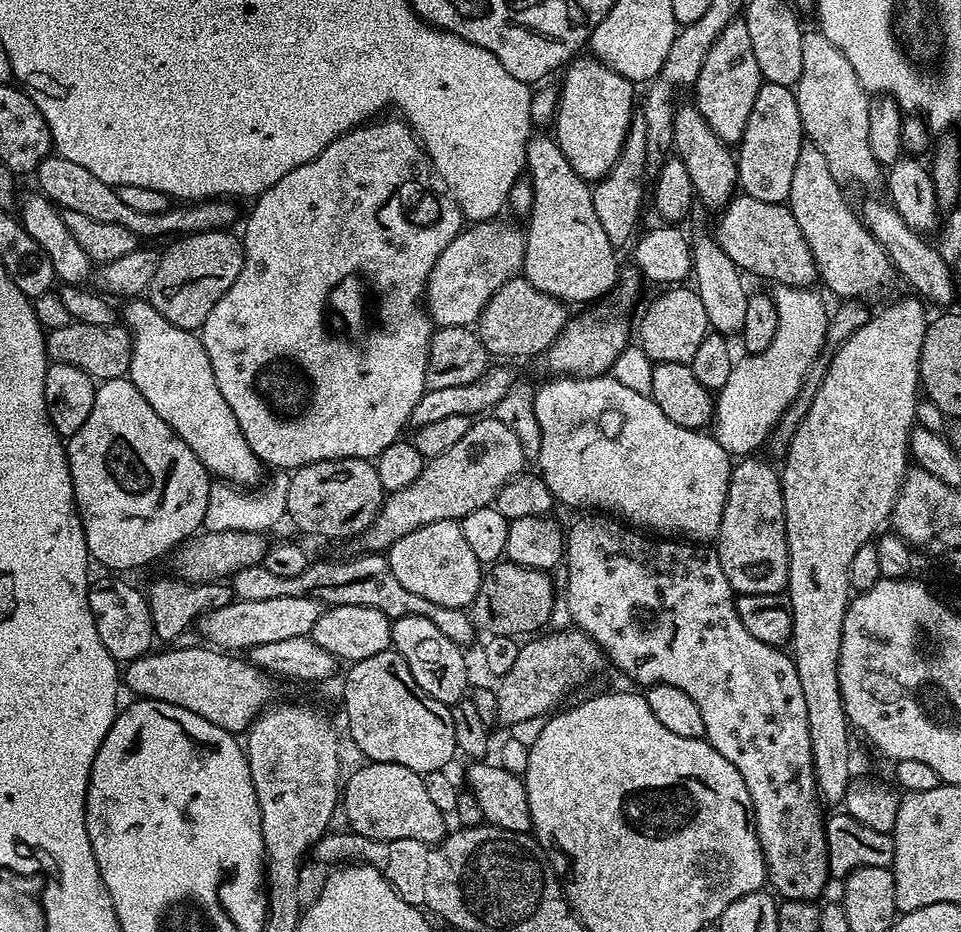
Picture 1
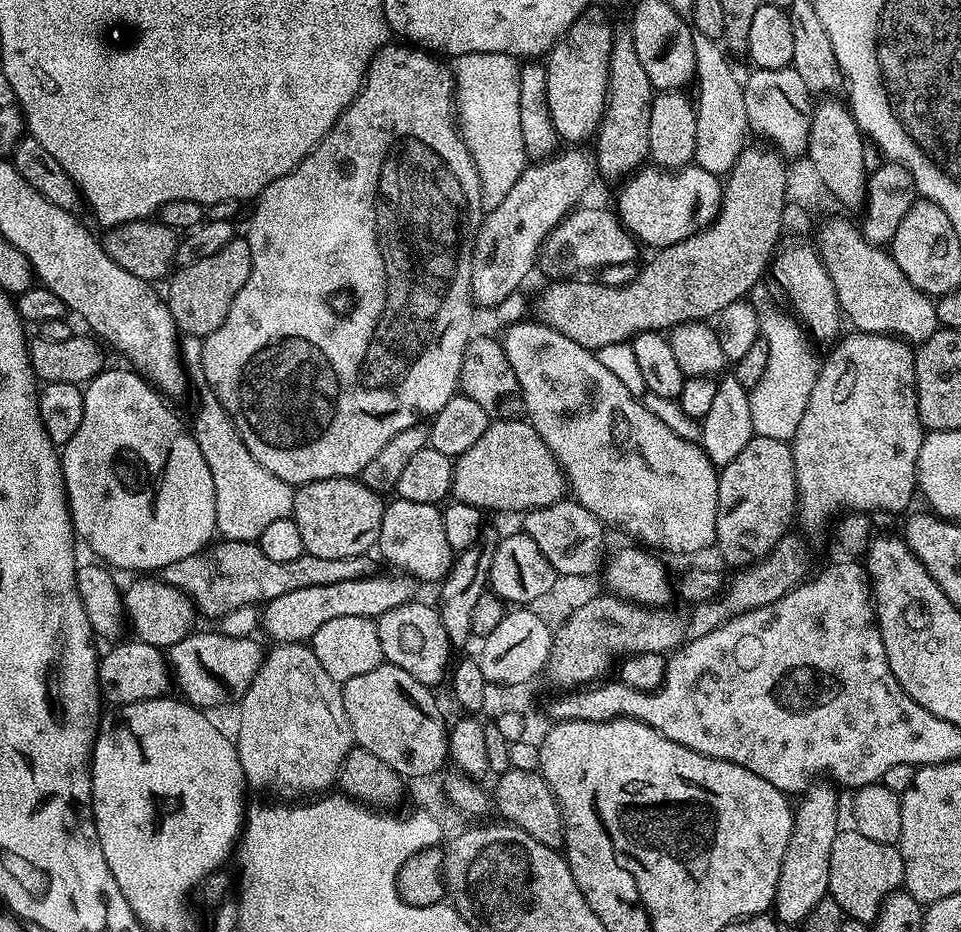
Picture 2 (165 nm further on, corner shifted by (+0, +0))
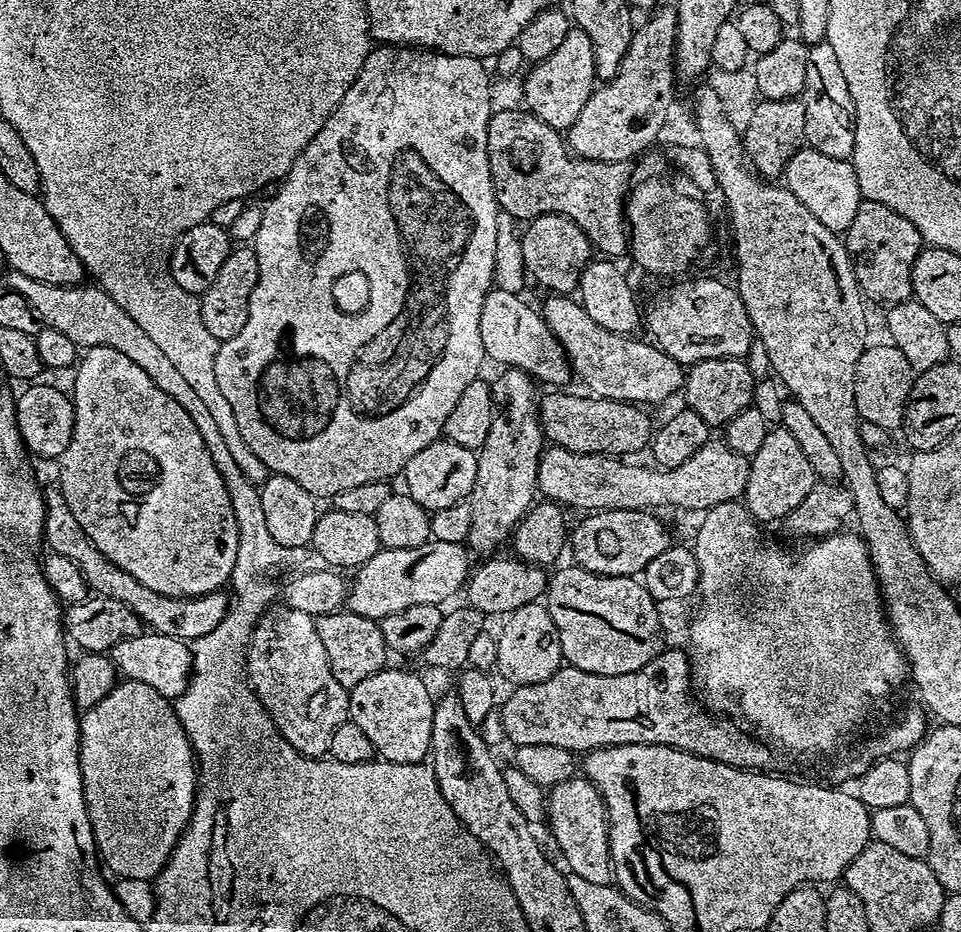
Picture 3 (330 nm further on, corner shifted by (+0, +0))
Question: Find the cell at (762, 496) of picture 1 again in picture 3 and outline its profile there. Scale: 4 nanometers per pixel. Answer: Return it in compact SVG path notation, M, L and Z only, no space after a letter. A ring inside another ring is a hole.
M782 426L769 427L762 446L750 456L750 467L746 478L746 490L742 503L748 509L748 515L761 525L767 526L771 520L783 521L806 494L817 484L814 466L810 466L809 459L798 446L794 434Z

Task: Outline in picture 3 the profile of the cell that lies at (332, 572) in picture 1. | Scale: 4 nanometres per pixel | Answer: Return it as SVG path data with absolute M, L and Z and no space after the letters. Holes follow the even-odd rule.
M52 486L52 489L44 492L44 507L43 543L49 544L47 547L51 551L62 554L62 558L70 558L70 562L74 562L74 566L78 566L82 578L95 595L114 598L114 602L122 602L122 606L130 606L130 610L134 610L134 614L138 614L141 625L145 629L158 634L166 634L170 638L191 642L202 638L202 634L210 634L210 630L214 630L214 626L218 626L218 622L222 622L222 618L227 614L230 607L230 596L227 591L211 592L205 596L158 594L158 590L150 590L150 586L142 586L142 582L138 582L138 578L134 578L134 574L126 574L126 570L122 570L122 566L110 562L110 558L106 558L106 554L102 554L102 550L98 550L94 546L94 542L90 542L90 538L86 538L82 526L78 526L78 518L74 518L74 514L70 514L70 506L66 506L66 498L62 498L59 487Z

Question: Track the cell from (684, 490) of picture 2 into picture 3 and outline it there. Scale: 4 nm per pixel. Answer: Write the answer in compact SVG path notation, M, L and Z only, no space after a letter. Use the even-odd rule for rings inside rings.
M500 286L493 287L482 306L482 346L489 361L497 360L500 366L521 368L541 385L564 386L570 376L570 364L566 359L563 345L544 321L524 300Z

